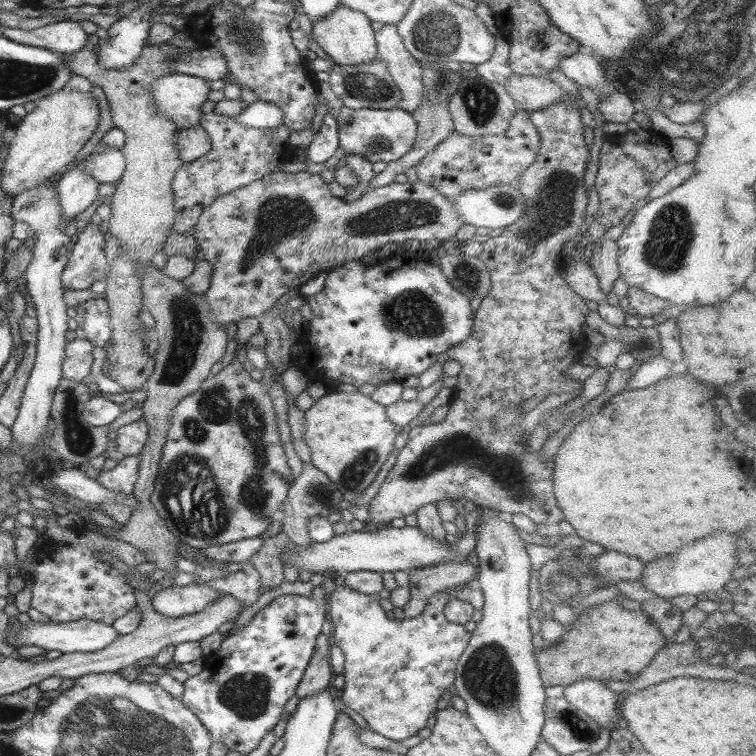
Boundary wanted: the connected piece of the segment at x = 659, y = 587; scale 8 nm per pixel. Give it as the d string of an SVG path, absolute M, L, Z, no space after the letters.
M720 532L704 539L696 544L682 546L675 553L664 555L656 560L646 563L646 568L639 579L640 583L648 591L663 599L674 598L682 595L698 595L706 592L720 594L723 587L732 580L732 571L739 566L736 558L736 539L738 536L728 532Z

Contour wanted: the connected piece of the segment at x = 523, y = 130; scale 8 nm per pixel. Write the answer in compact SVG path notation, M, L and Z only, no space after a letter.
M518 109L508 130L500 135L465 136L454 131L416 165L417 180L432 186L448 199L468 190L485 190L490 186L515 185L518 176L536 159L540 136L530 121L530 112Z

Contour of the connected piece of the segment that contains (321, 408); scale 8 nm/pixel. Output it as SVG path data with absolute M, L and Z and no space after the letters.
M360 391L326 393L304 415L304 442L311 448L311 463L339 486L342 500L349 502L374 482L382 464L396 451L396 436L404 429L390 422L384 404Z

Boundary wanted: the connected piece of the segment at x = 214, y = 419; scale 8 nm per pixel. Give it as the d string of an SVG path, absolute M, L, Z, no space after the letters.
M232 361L217 374L211 375L201 382L200 388L182 398L174 409L174 415L171 426L168 429L167 440L162 449L162 458L160 458L160 472L154 482L154 490L150 500L158 514L164 519L168 530L178 539L201 550L209 546L221 545L230 542L238 542L245 538L256 538L270 526L271 517L276 517L283 508L283 502L286 500L290 485L295 480L292 469L288 465L287 456L280 440L280 430L276 425L276 410L272 398L266 394L264 385L258 380L252 379L250 373L244 370L239 361Z

